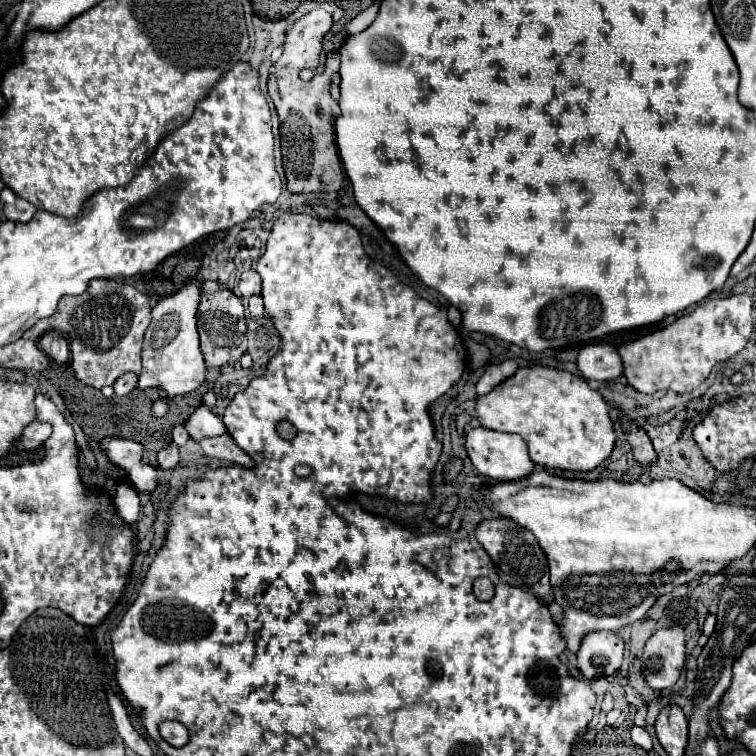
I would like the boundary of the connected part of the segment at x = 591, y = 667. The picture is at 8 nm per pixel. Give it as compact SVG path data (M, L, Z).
M593 631L583 637L577 663L585 679L599 679L619 671L623 663L623 651L625 641L617 633Z

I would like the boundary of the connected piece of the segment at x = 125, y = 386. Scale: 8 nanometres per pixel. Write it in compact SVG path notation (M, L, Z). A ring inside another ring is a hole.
M125 373L113 383L113 389L115 389L115 395L127 395L129 391L135 389L135 385L137 385L137 375L135 373Z

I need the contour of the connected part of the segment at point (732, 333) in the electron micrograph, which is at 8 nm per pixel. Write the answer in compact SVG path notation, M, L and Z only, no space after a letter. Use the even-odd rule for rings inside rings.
M749 295L707 299L695 311L679 317L669 327L621 345L619 355L629 385L647 395L655 391L691 393L709 377L719 361L731 359L747 345L755 329L751 311L753 301Z

